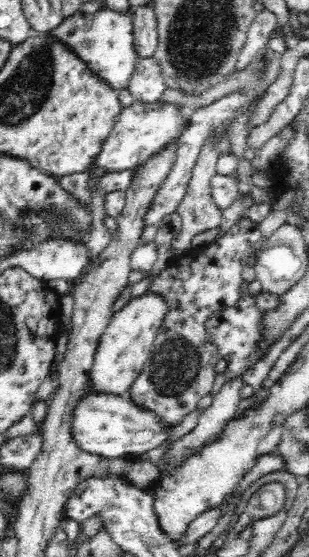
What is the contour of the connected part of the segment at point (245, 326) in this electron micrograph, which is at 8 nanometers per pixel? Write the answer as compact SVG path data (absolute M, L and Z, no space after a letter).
M263 291L257 295L244 293L234 306L216 311L206 321L206 332L210 342L216 347L221 358L227 361L226 381L243 377L249 369L253 369L269 351L273 343L267 342L263 334L263 317L265 313L277 311L281 307L281 296Z

